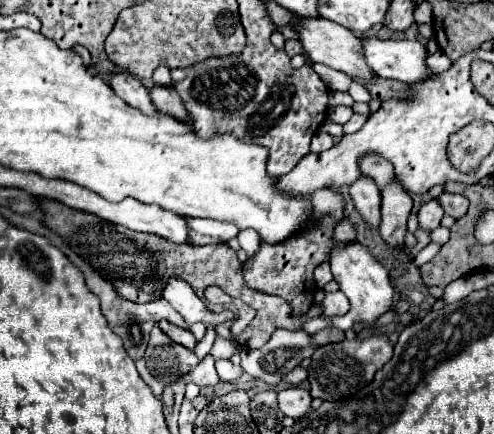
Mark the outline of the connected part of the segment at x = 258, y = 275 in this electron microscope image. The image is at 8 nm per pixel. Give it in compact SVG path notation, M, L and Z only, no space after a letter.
M327 217L327 219L323 219L321 225L311 227L309 231L301 233L299 237L287 239L279 245L261 243L261 249L257 251L257 255L253 255L251 259L247 259L243 263L247 287L267 293L267 295L283 297L295 309L295 313L309 309L313 305L313 299L317 293L317 285L313 281L313 271L317 265L327 261L327 255L331 253L333 227L335 227L333 219Z

